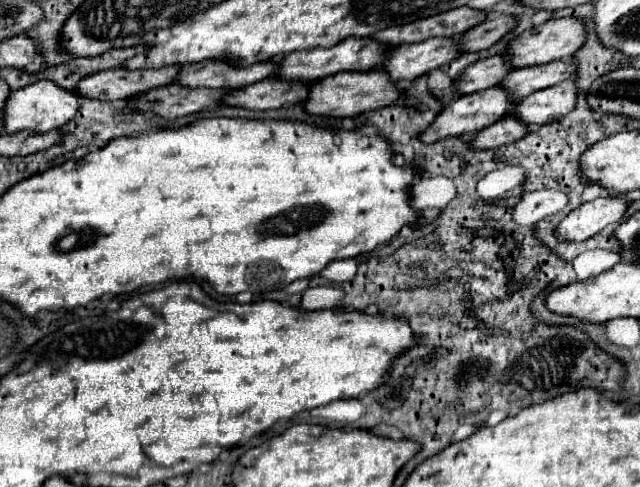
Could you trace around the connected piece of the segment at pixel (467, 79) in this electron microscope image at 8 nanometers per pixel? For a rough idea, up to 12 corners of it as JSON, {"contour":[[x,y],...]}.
{"contour":[[491,56],[469,66],[455,82],[459,94],[499,86],[513,72],[507,58]]}

